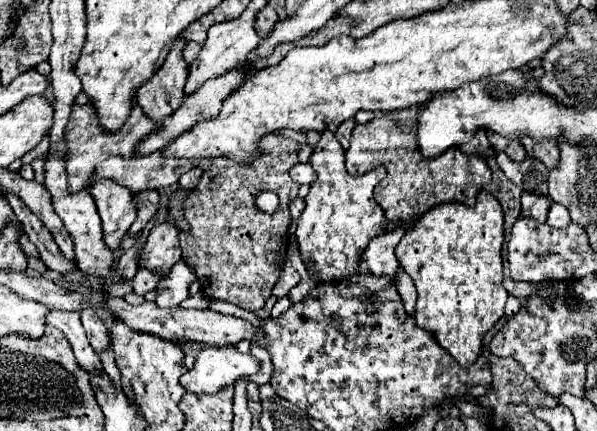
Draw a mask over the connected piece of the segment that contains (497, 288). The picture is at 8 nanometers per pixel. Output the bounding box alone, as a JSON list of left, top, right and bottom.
[396,190,508,368]

